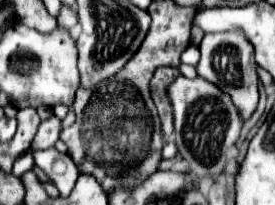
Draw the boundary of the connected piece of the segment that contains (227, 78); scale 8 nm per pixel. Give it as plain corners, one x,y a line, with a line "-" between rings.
207,34
201,42
201,60
197,64
197,74
205,78
207,82
215,84
219,90
225,90
225,94
231,96
231,102
235,104
241,120
249,120
251,114
257,108
259,92
257,92
257,64
253,60
253,46
245,40
243,34

